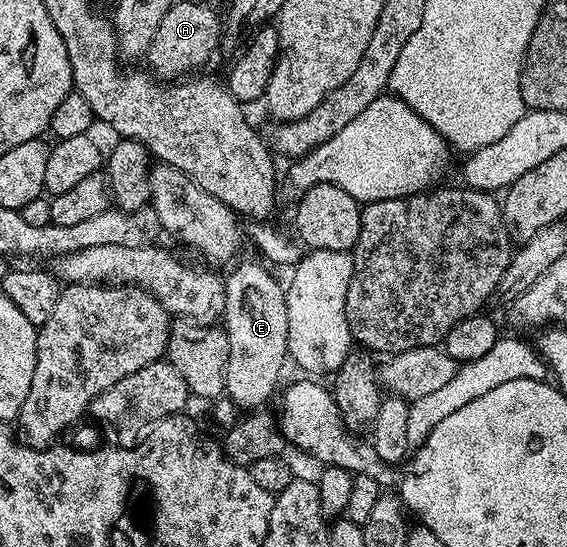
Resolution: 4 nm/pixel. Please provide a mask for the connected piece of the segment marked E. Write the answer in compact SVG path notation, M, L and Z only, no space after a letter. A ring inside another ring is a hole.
M245 260L233 268L225 282L223 327L229 343L224 395L241 410L260 409L278 391L281 367L289 356L286 289L268 272L264 263ZM277 388L277 389L276 389ZM261 404L261 405L260 405ZM249 408L249 409L245 409Z

